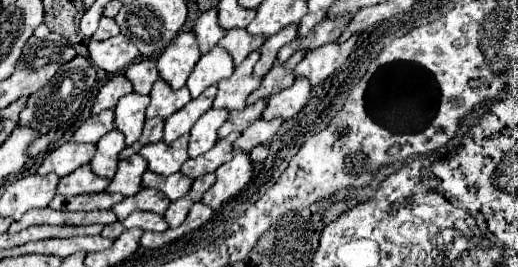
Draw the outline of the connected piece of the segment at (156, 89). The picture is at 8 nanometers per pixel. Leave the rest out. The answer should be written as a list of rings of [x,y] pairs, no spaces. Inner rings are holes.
[[[158,79],[150,91],[150,105],[146,109],[146,117],[148,119],[154,119],[154,117],[168,119],[172,113],[180,111],[190,99],[192,97],[186,87],[172,91],[162,79]]]

